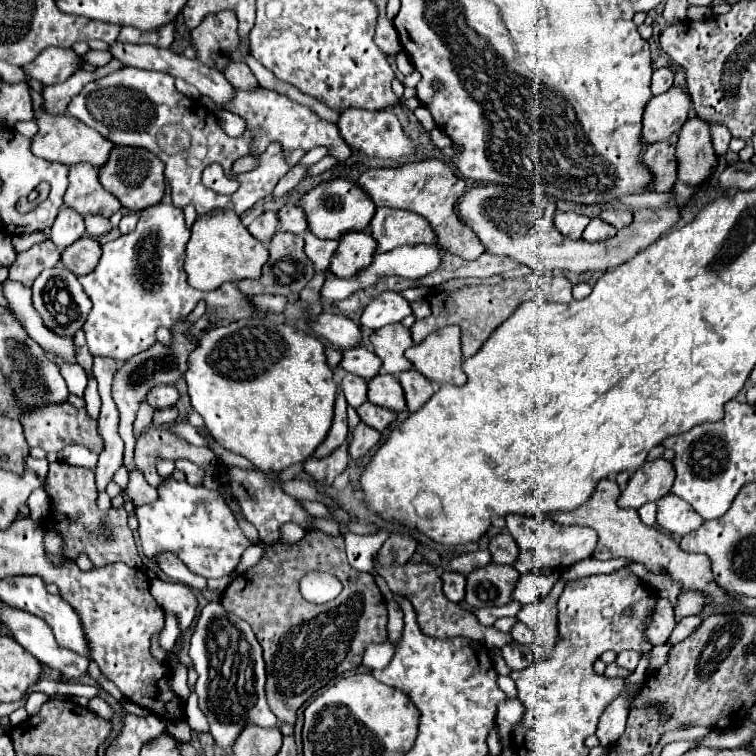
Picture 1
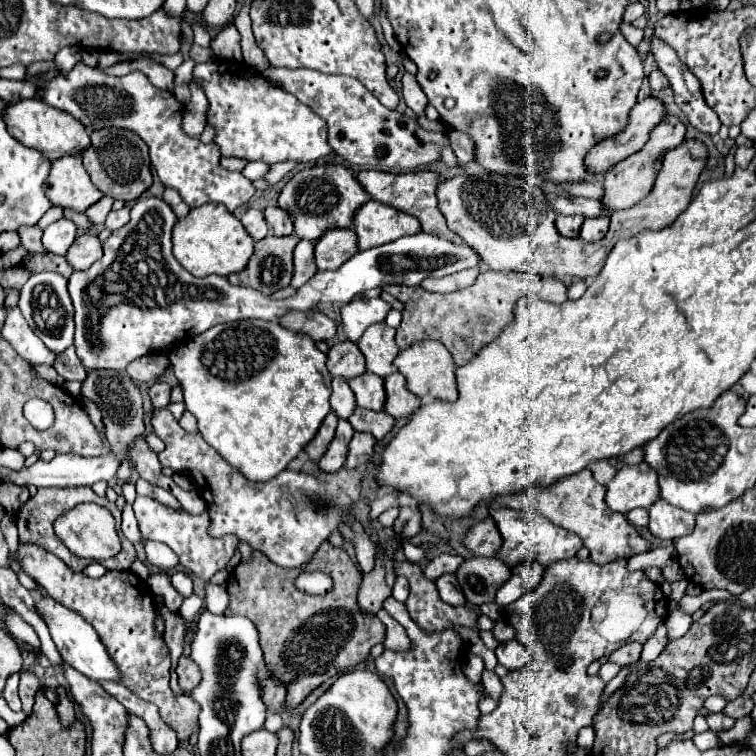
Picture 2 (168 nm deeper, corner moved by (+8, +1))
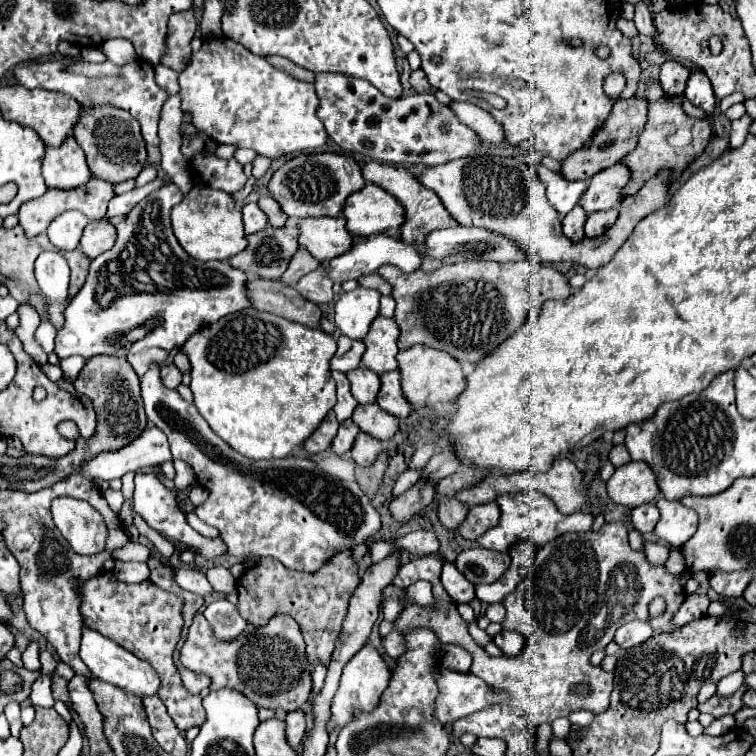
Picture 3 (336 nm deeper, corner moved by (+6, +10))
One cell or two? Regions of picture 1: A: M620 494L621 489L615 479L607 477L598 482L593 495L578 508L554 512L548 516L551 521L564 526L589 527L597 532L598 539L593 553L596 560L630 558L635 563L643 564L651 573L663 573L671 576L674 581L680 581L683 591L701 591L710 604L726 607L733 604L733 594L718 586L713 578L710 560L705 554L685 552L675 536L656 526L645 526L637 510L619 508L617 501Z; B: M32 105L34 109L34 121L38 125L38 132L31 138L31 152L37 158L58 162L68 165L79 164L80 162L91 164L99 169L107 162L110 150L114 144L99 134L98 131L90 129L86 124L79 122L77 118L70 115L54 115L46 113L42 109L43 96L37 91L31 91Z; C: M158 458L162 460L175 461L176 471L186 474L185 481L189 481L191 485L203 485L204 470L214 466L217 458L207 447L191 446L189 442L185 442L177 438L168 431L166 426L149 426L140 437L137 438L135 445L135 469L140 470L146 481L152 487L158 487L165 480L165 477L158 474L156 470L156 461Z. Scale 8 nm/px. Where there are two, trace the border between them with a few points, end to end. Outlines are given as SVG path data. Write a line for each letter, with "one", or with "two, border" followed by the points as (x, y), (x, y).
A: one
B: one
C: two, border (174, 460), (178, 458), (189, 459), (204, 469)

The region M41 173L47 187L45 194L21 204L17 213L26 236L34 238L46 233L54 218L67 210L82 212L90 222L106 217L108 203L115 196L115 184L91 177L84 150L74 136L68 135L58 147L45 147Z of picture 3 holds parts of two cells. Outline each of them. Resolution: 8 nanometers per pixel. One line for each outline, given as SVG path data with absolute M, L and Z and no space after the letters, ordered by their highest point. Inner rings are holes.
M71 135L58 147L45 147L41 173L47 188L60 190L78 188L91 179L84 150Z
M91 177L86 184L72 188L69 190L60 190L58 188L47 188L44 195L33 198L21 204L17 213L19 218L19 226L22 226L26 236L34 238L34 236L46 233L54 218L63 214L67 210L76 210L82 212L90 222L100 220L106 217L107 206L111 198L115 196L115 184L106 182L105 180Z

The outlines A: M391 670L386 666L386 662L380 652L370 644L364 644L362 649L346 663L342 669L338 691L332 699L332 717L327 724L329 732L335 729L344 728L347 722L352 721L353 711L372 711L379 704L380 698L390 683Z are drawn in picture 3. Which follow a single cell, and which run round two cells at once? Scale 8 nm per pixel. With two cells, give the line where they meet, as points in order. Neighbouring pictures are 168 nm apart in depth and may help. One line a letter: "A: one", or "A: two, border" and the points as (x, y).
A: one

